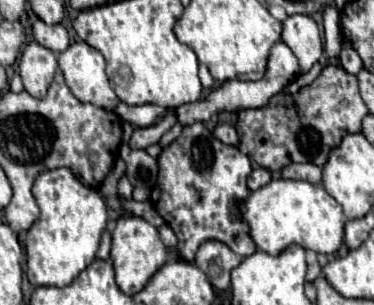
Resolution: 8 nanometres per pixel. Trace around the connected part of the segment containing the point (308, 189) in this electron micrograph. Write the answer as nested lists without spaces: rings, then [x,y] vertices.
[[[272,180],[266,188],[250,192],[248,200],[242,206],[242,218],[250,224],[250,236],[256,246],[272,256],[284,252],[290,244],[298,244],[306,250],[314,250],[318,254],[336,254],[344,244],[344,212],[342,206],[324,190],[322,184],[310,184],[302,180]]]

